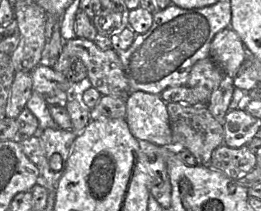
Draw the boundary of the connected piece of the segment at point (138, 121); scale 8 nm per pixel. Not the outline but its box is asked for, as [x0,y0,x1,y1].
[125,92,174,148]

